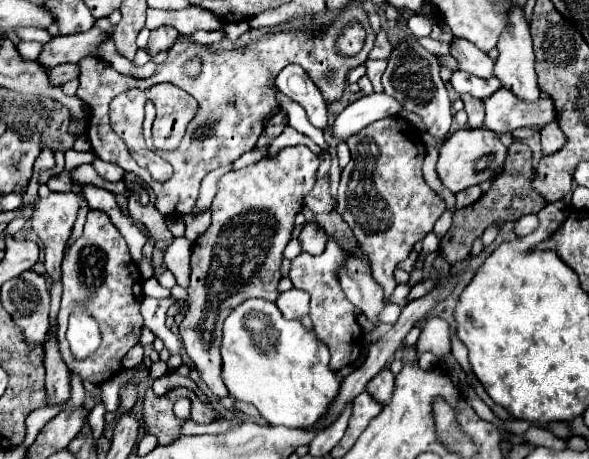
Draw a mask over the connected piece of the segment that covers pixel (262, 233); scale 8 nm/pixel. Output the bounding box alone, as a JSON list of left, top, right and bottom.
[179,145,319,397]

